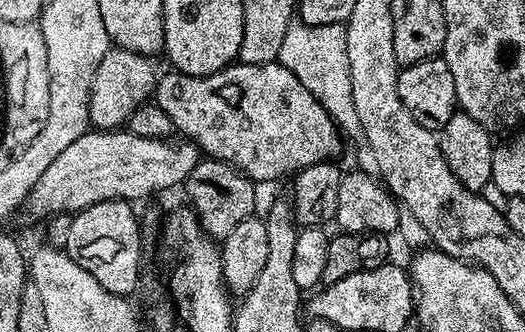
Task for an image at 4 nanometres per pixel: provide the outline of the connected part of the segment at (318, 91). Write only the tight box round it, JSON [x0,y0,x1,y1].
[277,20,380,177]

